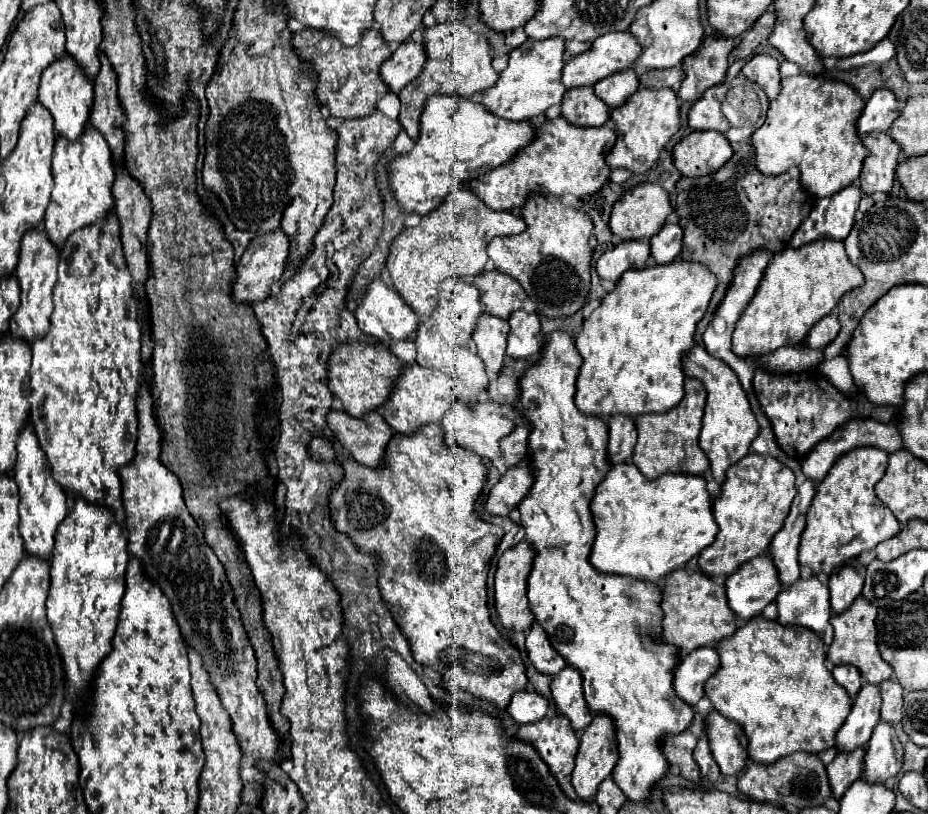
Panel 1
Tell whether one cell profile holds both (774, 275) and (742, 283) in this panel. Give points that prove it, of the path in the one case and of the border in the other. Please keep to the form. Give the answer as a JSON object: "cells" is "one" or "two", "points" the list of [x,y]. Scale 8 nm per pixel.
{"cells":"two","points":[[732,337],[737,322],[741,319],[743,312],[749,307],[751,300],[756,296],[761,280],[764,279],[765,270],[773,261],[774,253]]}

